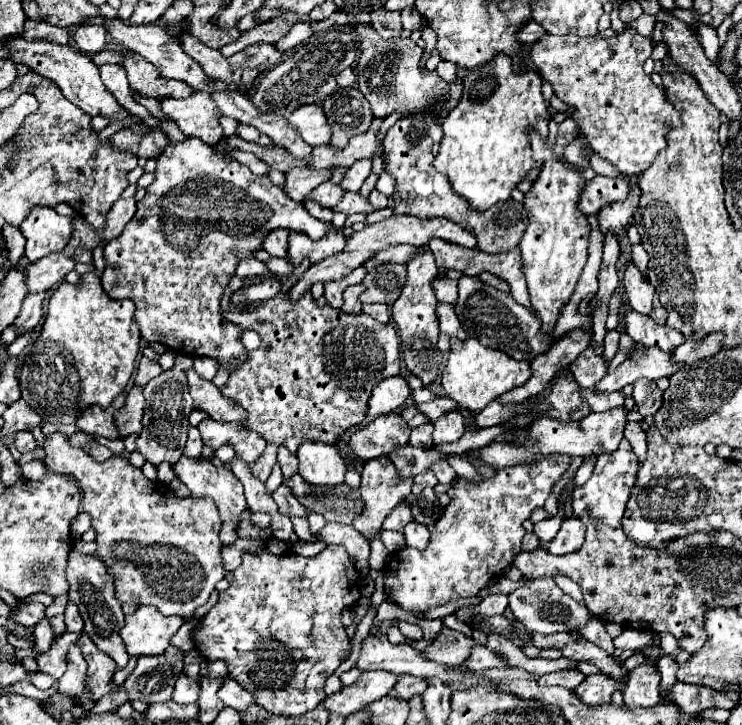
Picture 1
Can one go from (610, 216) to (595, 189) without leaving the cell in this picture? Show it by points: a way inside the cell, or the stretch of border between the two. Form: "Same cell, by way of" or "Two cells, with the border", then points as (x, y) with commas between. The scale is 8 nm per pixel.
Two cells, with the border (597, 214), (609, 203), (625, 201), (629, 197), (630, 185), (627, 177)

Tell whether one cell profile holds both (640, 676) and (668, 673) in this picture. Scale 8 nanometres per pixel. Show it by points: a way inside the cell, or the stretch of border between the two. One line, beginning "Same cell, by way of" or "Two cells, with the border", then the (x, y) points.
Two cells, with the border (657, 668), (661, 676), (660, 696), (662, 701)

